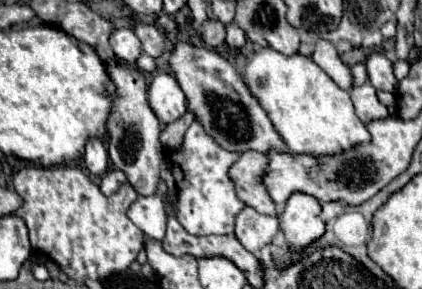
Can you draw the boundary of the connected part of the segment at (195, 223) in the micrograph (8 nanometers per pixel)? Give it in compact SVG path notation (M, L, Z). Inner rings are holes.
M198 118L190 124L184 134L180 150L164 150L166 162L170 162L176 190L178 190L178 222L192 236L208 236L208 234L232 234L234 220L238 212L246 206L236 196L236 186L228 176L228 170L234 162L238 162L240 152L224 150L202 126Z

